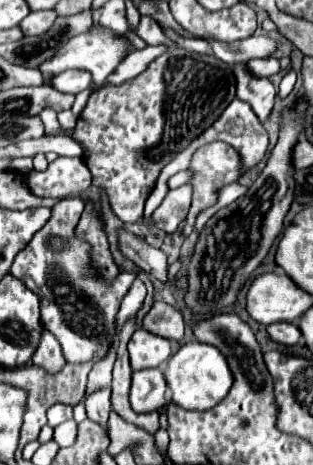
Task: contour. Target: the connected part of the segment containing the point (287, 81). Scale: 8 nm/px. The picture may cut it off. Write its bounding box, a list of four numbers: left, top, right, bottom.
[278,70,297,99]

